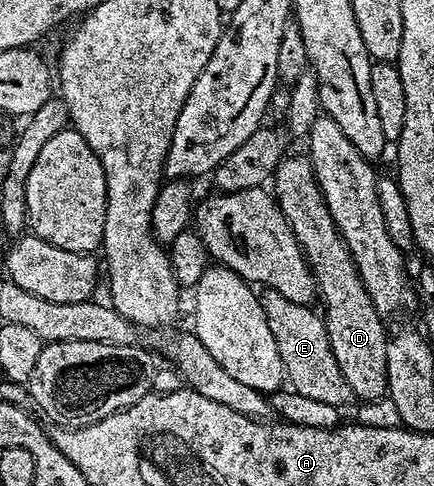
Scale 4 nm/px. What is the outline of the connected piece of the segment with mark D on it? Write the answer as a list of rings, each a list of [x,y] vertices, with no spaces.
[[[283,157],[273,175],[272,193],[278,199],[278,207],[284,212],[314,274],[320,302],[322,298],[326,305],[324,319],[331,350],[353,397],[358,402],[385,399],[388,388],[388,329],[382,323],[385,322],[383,315],[376,312],[376,304],[372,304],[372,296],[368,296],[364,280],[360,280],[360,272],[346,241],[332,220],[332,212],[320,192],[309,157]]]

